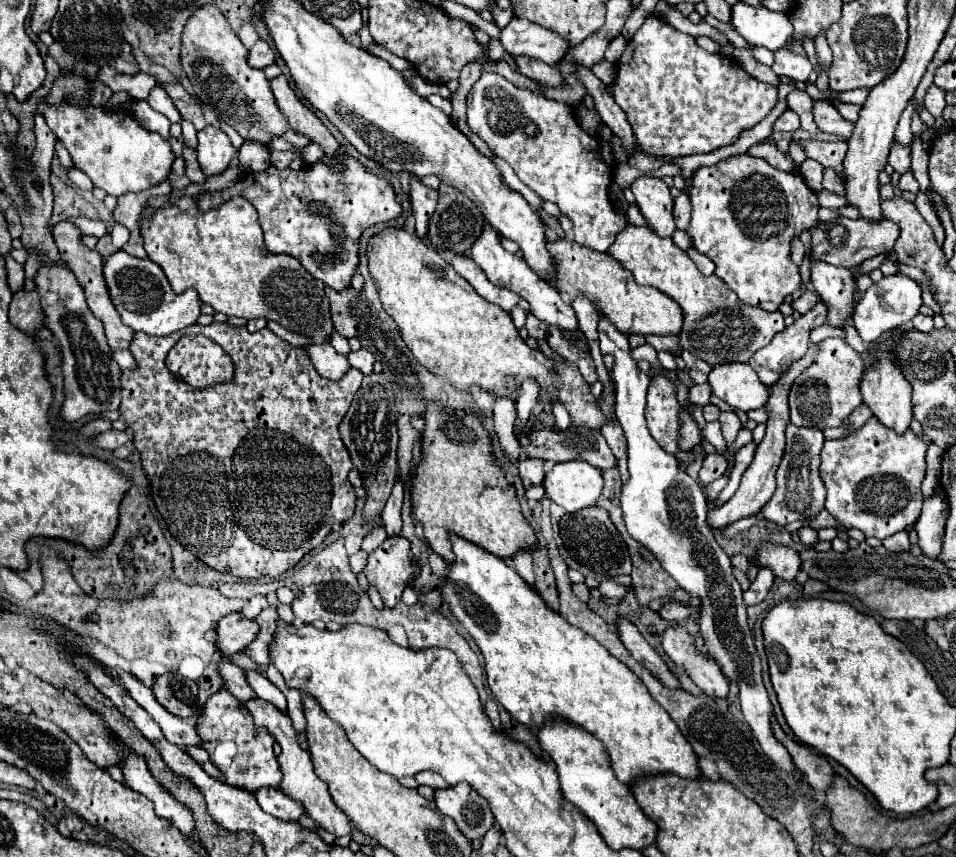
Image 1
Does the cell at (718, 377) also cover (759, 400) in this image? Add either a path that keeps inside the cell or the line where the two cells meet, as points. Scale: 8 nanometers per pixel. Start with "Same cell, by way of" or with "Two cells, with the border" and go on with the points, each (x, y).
Same cell, by way of (738, 385)

